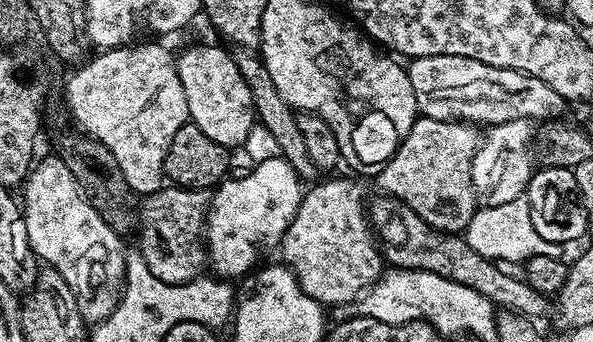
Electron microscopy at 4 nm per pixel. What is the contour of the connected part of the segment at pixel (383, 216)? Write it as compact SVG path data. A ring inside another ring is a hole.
M379 198L383 199L375 199L372 203L370 200L369 222L377 232L384 248L392 247L393 250L399 251L399 255L389 259L392 268L428 271L437 273L441 277L449 277L449 281L457 281L461 285L469 285L473 289L477 289L477 293L481 293L498 308L515 311L518 315L526 315L532 321L539 321L546 311L548 314L548 296L537 293L537 289L533 289L527 283L526 278L501 273L497 263L478 255L467 244L466 238L455 233L435 230L411 207L405 206L400 199Z

